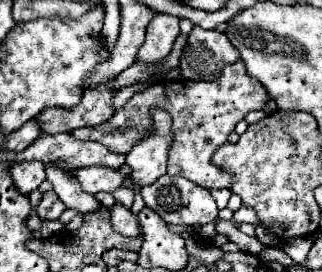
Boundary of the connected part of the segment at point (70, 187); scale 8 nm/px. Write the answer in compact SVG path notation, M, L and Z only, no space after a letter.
M49 164L49 168L45 170L47 170L47 180L53 184L53 192L67 208L77 210L83 216L97 212L101 208L101 204L93 196L81 192L81 186L77 184L77 180L73 180L73 174L69 170L53 168L53 164Z

